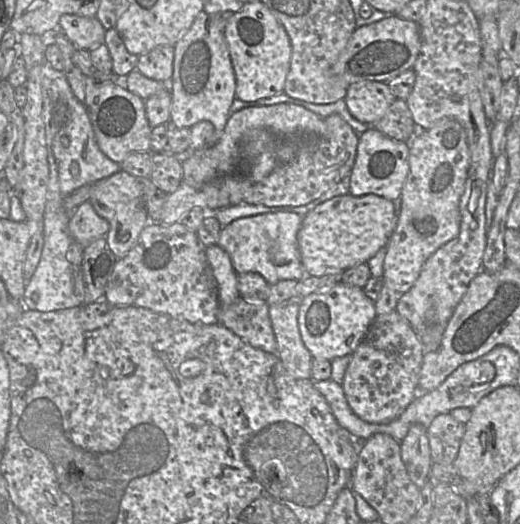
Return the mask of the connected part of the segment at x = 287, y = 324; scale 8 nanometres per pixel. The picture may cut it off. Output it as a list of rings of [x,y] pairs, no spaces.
[[[297,299],[269,306],[279,359],[293,377],[310,379],[313,357],[302,341],[298,327],[298,312]]]

